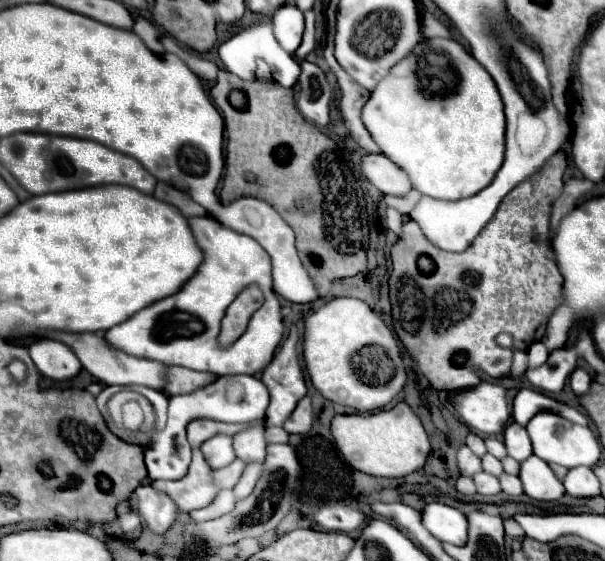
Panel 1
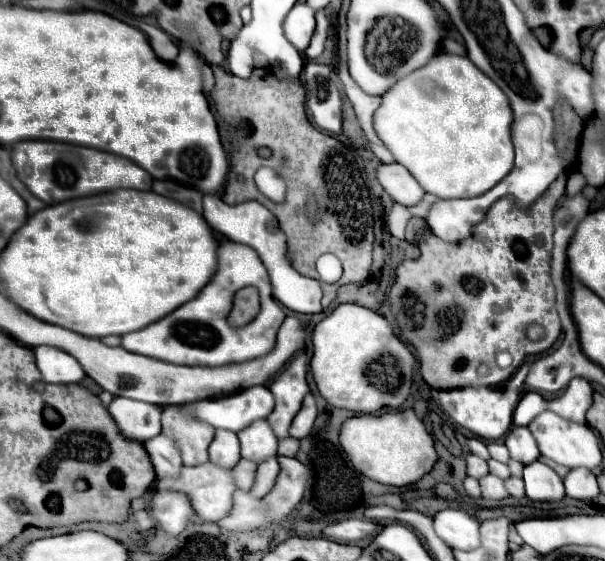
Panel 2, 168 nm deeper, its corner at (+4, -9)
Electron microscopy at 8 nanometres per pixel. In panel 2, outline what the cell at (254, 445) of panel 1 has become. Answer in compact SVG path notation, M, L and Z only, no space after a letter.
M255 421L237 433L241 443L241 457L253 463L263 463L277 453L277 437L267 421Z

